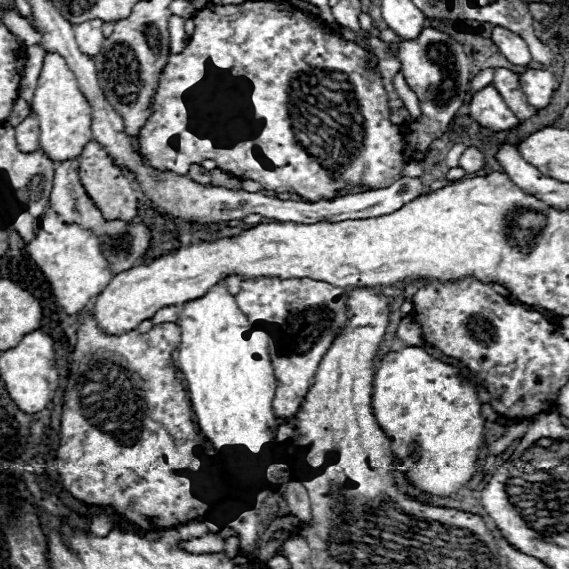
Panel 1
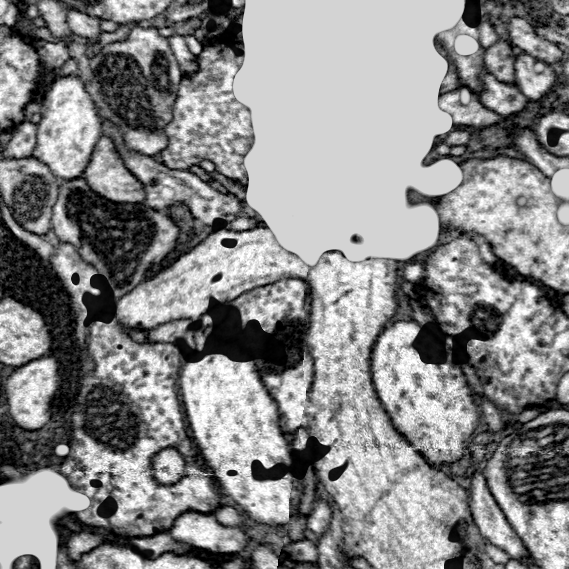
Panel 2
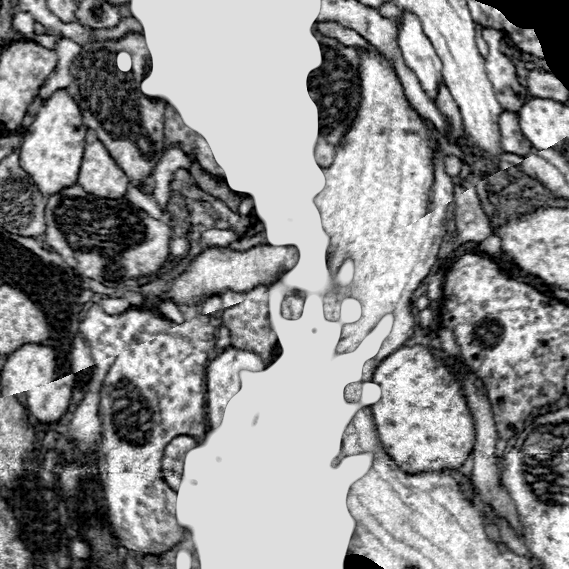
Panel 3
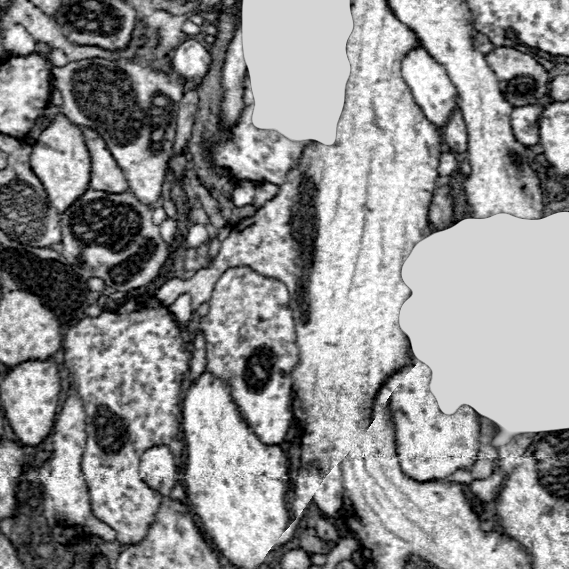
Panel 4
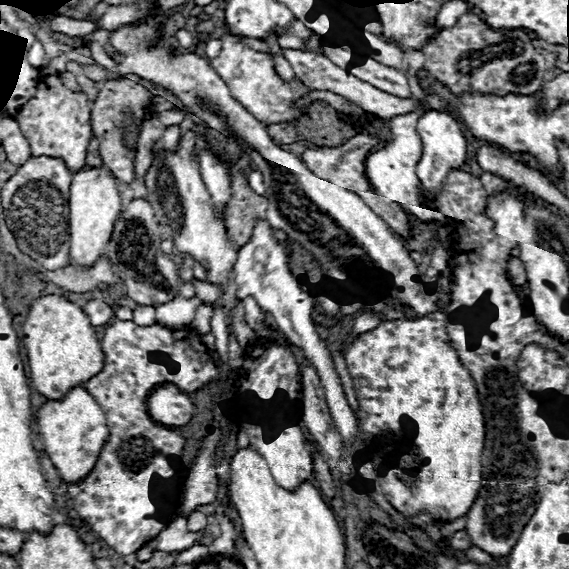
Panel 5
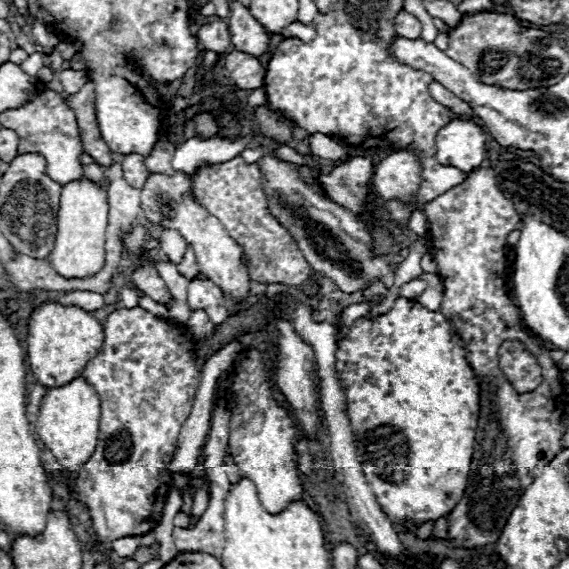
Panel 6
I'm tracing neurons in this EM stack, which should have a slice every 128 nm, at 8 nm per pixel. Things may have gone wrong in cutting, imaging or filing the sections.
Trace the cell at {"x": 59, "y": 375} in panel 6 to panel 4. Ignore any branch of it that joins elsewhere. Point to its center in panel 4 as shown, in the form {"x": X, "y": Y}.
{"x": 24, "y": 329}

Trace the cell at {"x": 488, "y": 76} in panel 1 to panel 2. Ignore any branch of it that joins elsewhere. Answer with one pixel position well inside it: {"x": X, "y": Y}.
{"x": 488, "y": 36}

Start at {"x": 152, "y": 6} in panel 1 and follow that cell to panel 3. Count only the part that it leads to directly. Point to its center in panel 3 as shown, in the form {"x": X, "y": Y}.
{"x": 121, "y": 88}

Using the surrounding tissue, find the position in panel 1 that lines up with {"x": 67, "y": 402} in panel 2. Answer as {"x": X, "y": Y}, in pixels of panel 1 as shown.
{"x": 67, "y": 387}

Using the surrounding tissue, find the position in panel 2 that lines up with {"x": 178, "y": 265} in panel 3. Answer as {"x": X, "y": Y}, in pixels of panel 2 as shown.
{"x": 185, "y": 262}

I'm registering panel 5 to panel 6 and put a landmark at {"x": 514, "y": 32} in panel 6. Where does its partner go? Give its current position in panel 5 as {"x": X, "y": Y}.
{"x": 485, "y": 33}

